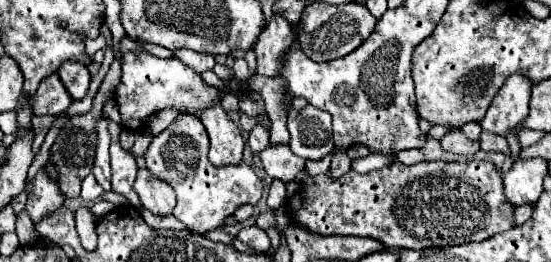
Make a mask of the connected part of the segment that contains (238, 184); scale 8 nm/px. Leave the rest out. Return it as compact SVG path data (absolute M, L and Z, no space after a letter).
M181 114L171 126L159 132L147 148L147 168L177 194L177 208L173 216L197 234L211 232L225 226L225 220L245 204L257 204L261 198L261 180L253 168L242 161L238 165L216 168L209 158L209 136L193 114Z

